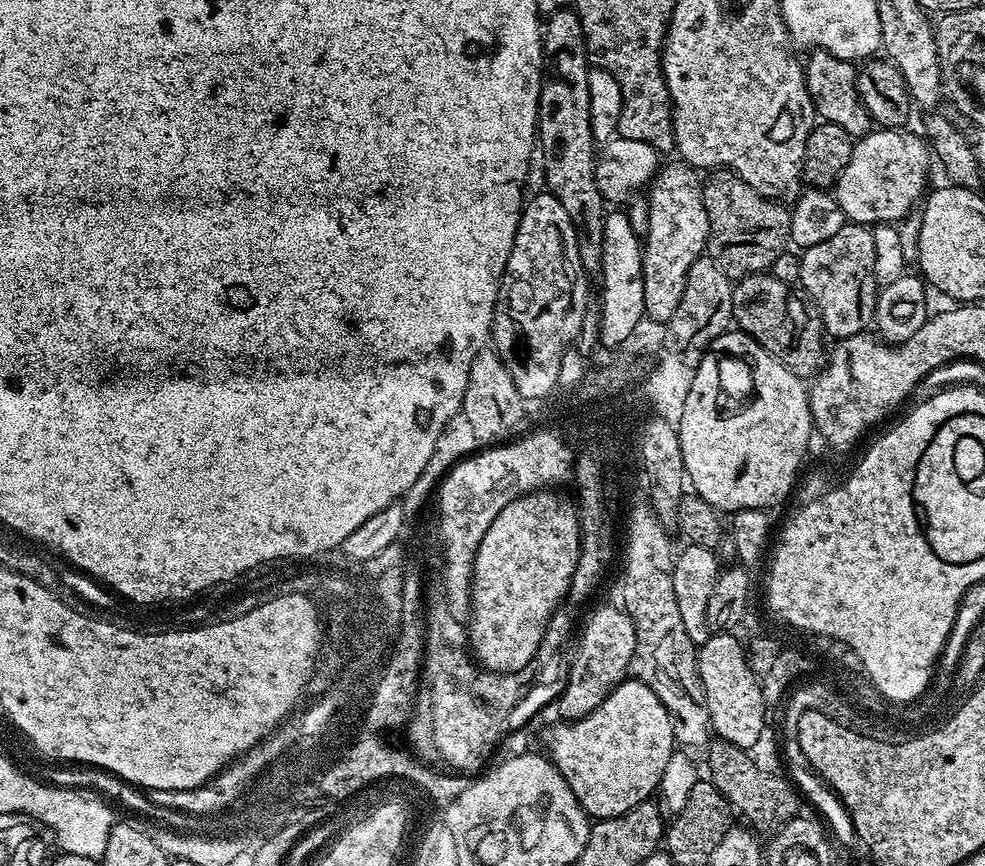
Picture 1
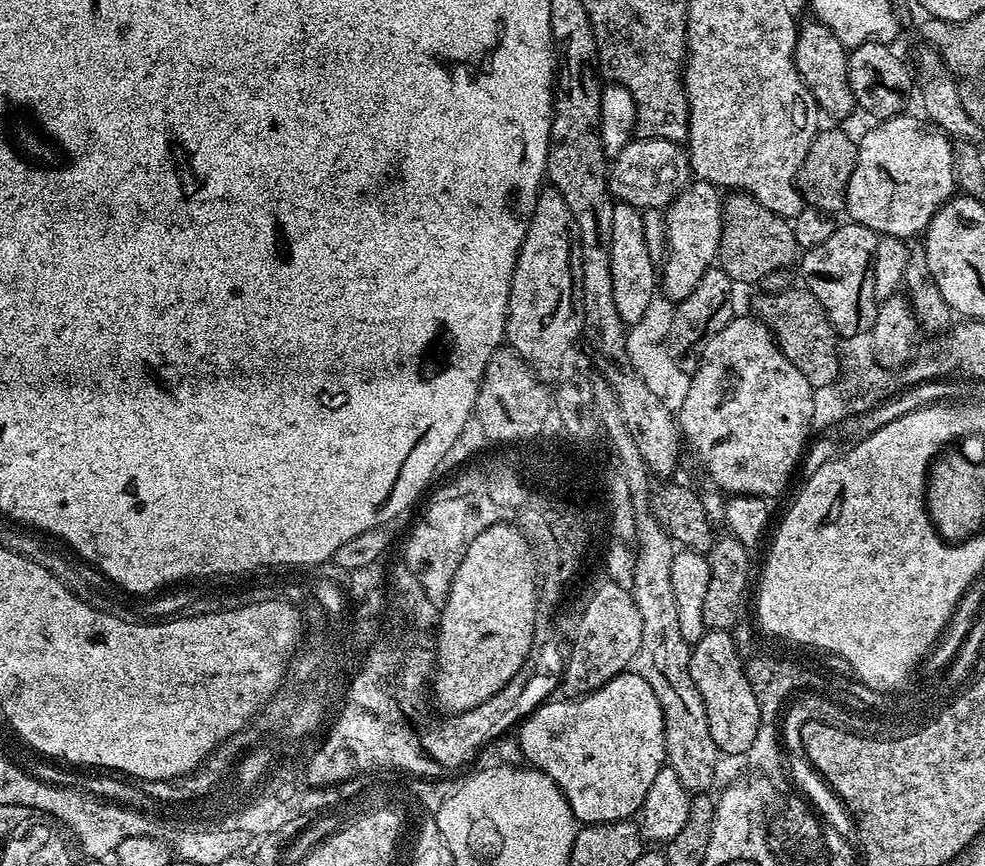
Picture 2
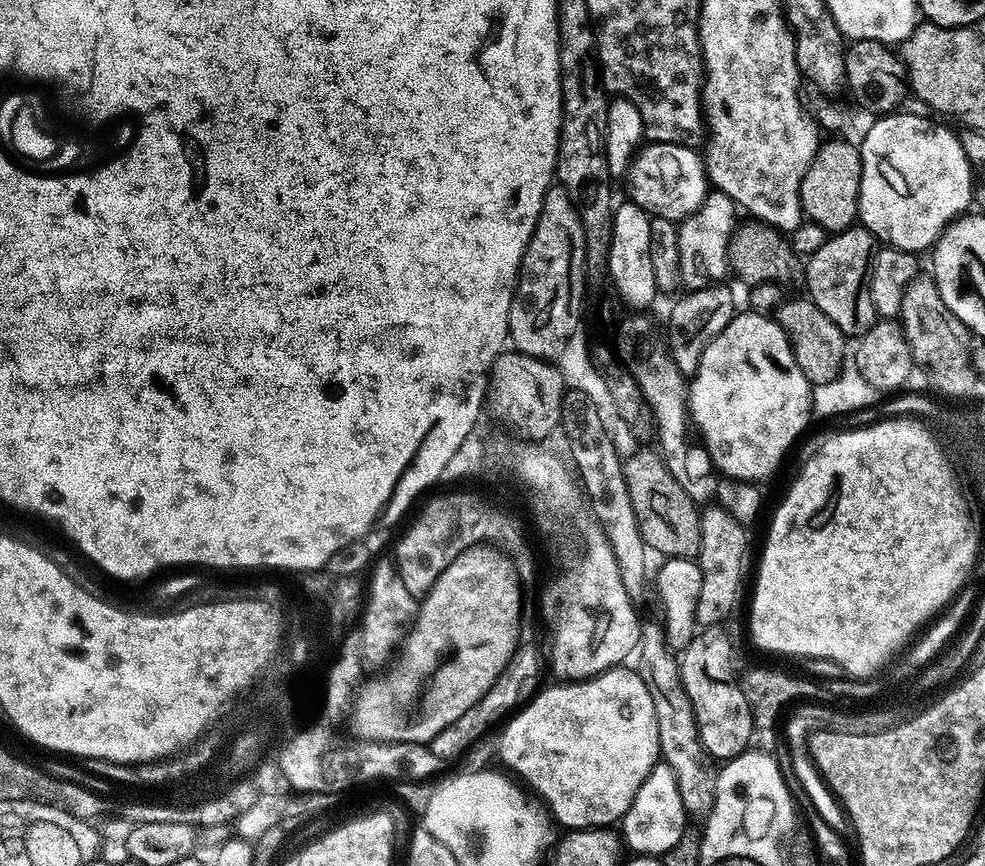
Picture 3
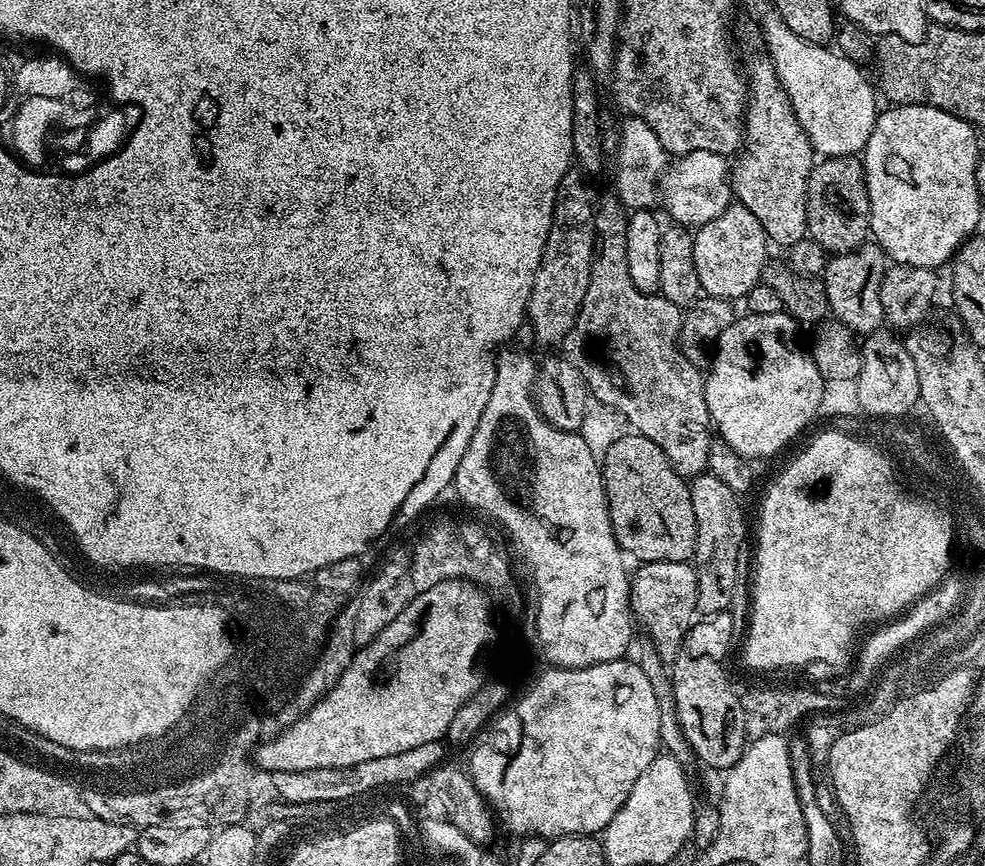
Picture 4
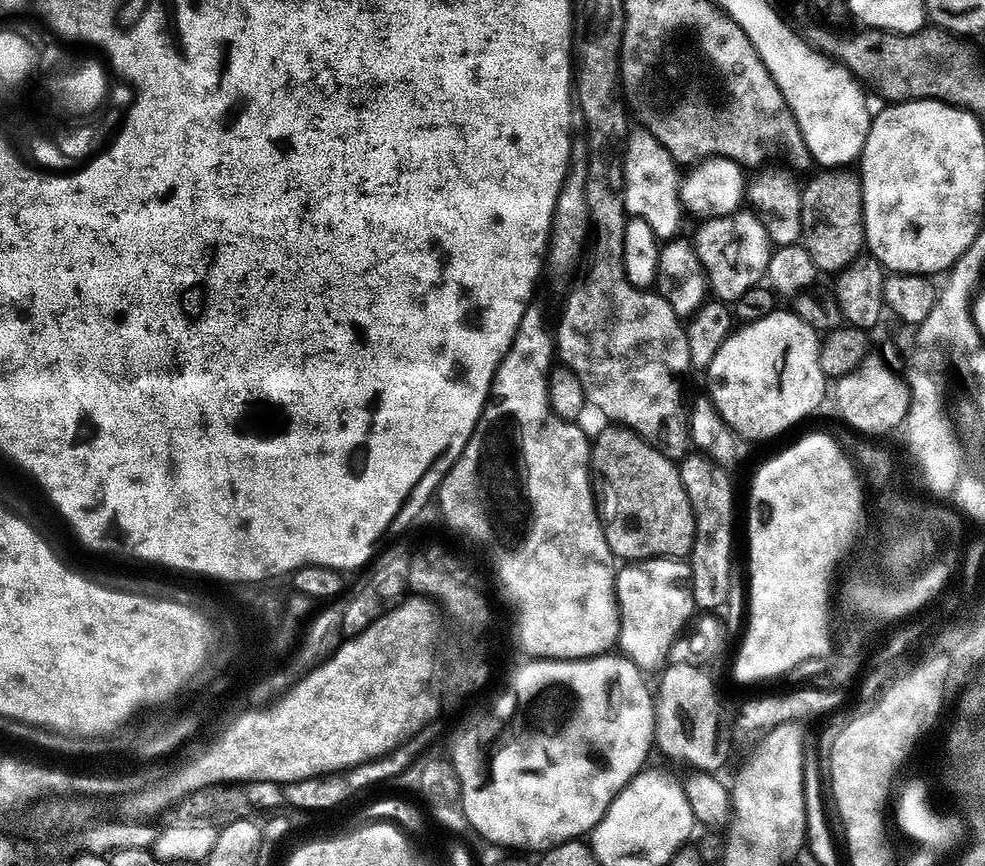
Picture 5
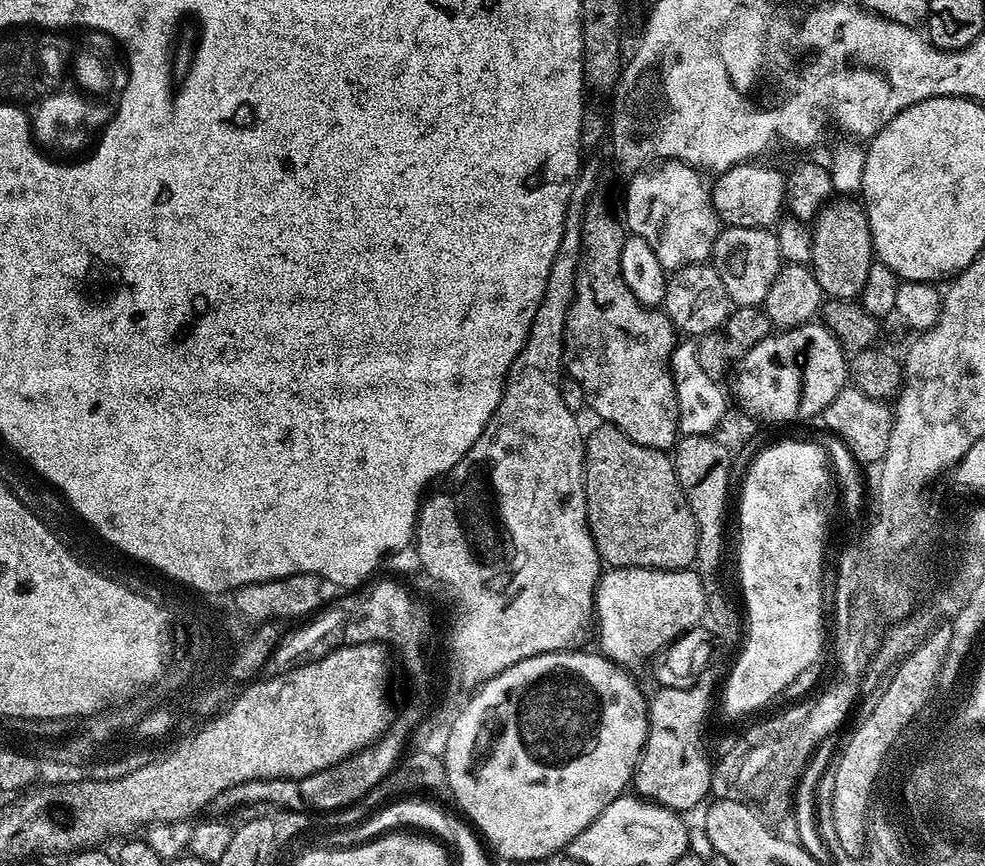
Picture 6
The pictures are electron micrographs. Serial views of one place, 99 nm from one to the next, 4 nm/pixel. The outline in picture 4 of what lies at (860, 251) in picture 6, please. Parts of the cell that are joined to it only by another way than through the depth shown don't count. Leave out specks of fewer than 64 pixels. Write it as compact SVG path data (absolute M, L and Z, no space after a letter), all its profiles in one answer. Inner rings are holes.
M859 155L829 156L821 159L813 167L812 173L808 176L806 222L808 223L808 236L814 242L818 242L818 246L822 246L825 253L849 252L857 248L859 244L865 243L870 236L869 214L870 202L868 201L868 187L864 181L864 161Z

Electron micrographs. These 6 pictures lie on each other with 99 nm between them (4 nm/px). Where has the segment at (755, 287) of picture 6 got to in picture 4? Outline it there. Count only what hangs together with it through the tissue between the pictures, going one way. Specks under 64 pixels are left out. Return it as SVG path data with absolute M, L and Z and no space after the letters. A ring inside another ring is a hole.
M738 202L729 204L726 210L722 210L722 214L718 214L718 218L695 229L692 245L694 246L694 270L698 270L698 282L703 295L721 296L724 300L736 302L739 301L739 296L740 299L747 297L748 292L754 290L756 284L761 283L764 265L769 259L770 241L768 235L762 230L762 222L758 222L758 218L754 218L754 214L746 210L746 206Z

